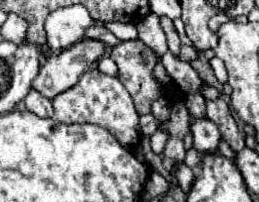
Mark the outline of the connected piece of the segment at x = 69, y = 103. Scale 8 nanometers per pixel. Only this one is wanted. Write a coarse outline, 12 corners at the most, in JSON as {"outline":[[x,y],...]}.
{"outline":[[86,71],[54,97],[60,123],[94,123],[124,149],[142,129],[124,85]]}

